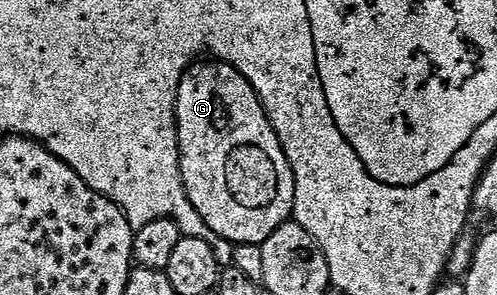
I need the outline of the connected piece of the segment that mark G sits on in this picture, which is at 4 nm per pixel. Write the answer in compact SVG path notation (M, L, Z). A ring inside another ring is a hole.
M207 60L204 66L199 65L192 64L183 73L175 101L175 123L179 125L179 171L183 187L193 208L201 212L205 224L209 224L217 236L239 248L262 247L263 242L292 217L295 208L295 181L289 160L249 80L225 62Z

